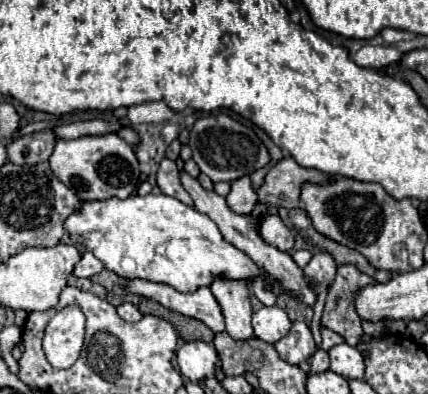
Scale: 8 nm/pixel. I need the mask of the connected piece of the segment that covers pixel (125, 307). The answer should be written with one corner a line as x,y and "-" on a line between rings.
123,302
121,306
117,306
117,314
123,318
123,320
127,320
127,322
139,322
143,316
141,316
141,312
133,306
133,304
129,304
129,302

